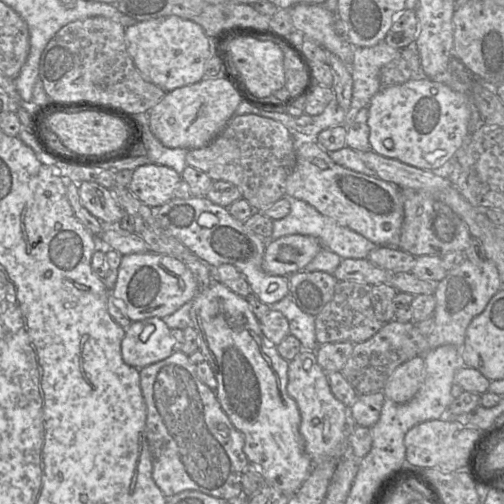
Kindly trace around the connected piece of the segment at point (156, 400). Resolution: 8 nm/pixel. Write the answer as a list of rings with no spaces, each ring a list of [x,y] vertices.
[[[182,351],[140,370],[140,387],[146,404],[146,438],[152,455],[152,477],[168,498],[186,490],[196,490],[227,501],[242,492],[241,477],[250,463],[243,451],[243,435],[223,411],[214,390],[198,378],[195,365]]]

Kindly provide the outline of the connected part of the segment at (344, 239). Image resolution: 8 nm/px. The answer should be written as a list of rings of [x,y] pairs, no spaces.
[[[293,197],[288,198],[290,200],[290,212],[282,219],[273,220],[273,231],[270,240],[294,234],[312,236],[319,241],[322,247],[336,253],[342,259],[367,259],[369,253],[378,247],[364,236],[321,214],[310,204]]]

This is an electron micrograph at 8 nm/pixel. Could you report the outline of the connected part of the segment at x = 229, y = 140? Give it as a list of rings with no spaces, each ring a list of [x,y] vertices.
[[[255,114],[234,115],[223,131],[207,146],[188,150],[186,163],[206,173],[213,181],[227,181],[239,188],[254,211],[266,208],[285,196],[286,179],[296,164],[296,151],[289,130],[279,121]]]

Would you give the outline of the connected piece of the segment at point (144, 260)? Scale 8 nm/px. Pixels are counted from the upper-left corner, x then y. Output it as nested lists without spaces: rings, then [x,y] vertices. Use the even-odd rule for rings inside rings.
[[[151,251],[123,255],[115,286],[111,290],[111,295],[120,300],[131,322],[151,317],[165,318],[192,301],[197,293],[196,279],[182,260]]]

